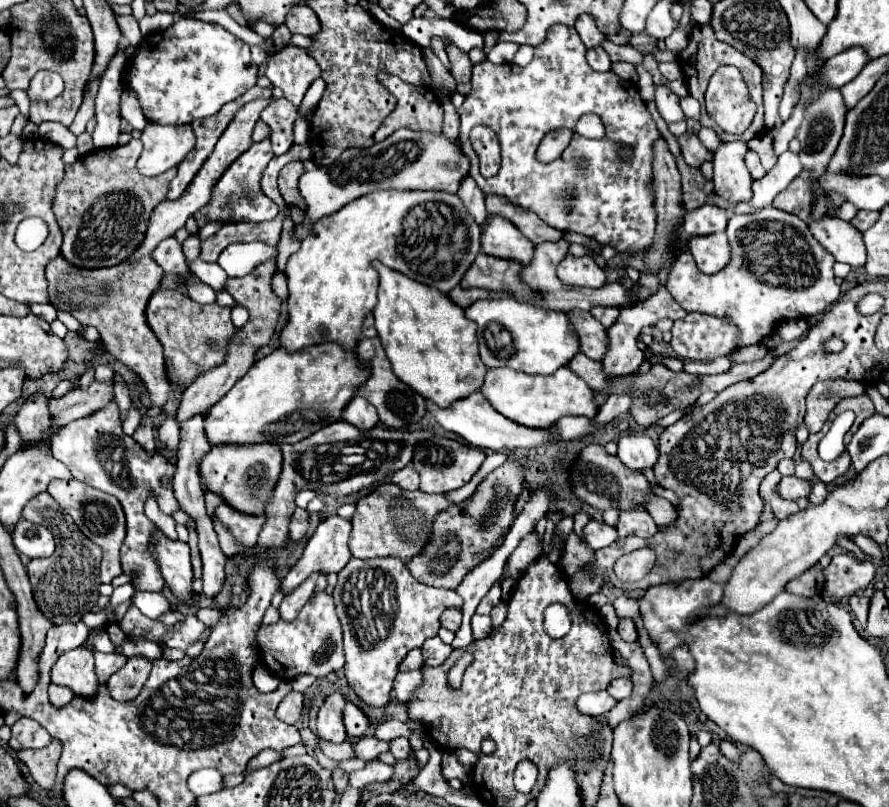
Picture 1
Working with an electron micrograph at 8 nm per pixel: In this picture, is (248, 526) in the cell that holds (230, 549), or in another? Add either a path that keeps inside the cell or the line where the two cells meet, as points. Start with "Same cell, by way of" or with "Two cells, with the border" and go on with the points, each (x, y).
Two cells, with the border (213, 519), (217, 519), (224, 527), (226, 527), (226, 529), (232, 534), (234, 541), (237, 544), (239, 544), (242, 551)

